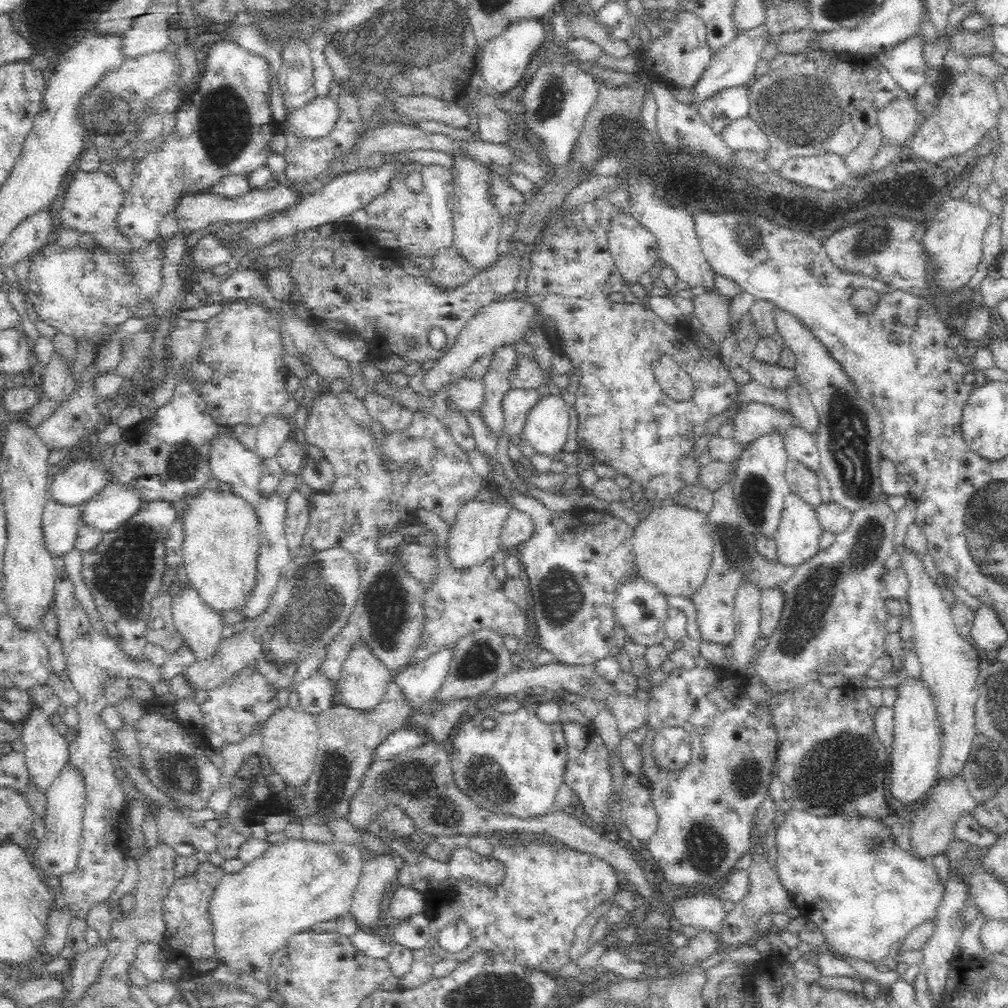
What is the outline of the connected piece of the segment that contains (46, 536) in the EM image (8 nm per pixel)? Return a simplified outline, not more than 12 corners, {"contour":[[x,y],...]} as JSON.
{"contour":[[47,502],[40,534],[53,559],[74,546],[80,507]]}

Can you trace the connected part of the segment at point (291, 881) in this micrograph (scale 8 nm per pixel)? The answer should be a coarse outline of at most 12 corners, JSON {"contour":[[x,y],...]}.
{"contour":[[287,839],[222,874],[219,966],[275,988],[292,935],[351,911],[365,855]]}

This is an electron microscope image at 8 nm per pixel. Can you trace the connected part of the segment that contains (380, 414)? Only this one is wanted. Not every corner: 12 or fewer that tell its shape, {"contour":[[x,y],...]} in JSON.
{"contour":[[368,395],[363,404],[386,433],[408,428],[413,413]]}

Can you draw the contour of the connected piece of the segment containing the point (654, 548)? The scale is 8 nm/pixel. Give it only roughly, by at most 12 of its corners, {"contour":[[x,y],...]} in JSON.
{"contour":[[660,502],[633,528],[634,566],[666,596],[702,588],[707,514]]}

